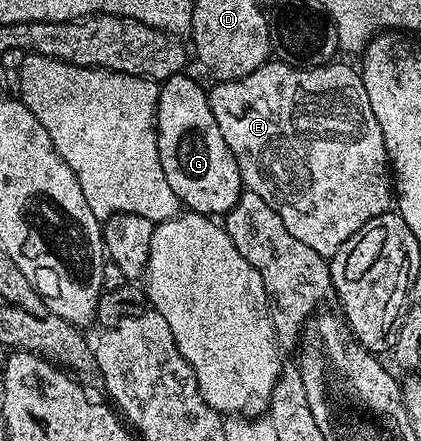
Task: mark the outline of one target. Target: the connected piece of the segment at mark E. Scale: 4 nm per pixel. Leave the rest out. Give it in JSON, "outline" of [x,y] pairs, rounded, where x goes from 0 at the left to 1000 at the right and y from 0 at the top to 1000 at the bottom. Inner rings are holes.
{"outline":[[[644,134],[632,147],[610,152],[610,161],[572,179],[523,181],[511,188],[520,193],[499,195],[492,213],[496,243],[506,252],[506,270],[515,270],[515,288],[525,288],[525,306],[534,306],[534,324],[544,324],[544,342],[553,342],[553,361],[563,361],[563,379],[577,399],[580,422],[594,435],[620,442],[620,451],[629,451],[629,460],[639,460],[639,469],[648,469],[648,478],[667,488],[696,542],[715,542],[724,560],[743,560],[753,578],[779,587],[793,583],[798,569],[831,537],[853,528],[857,515],[876,506],[876,497],[895,497],[895,488],[922,481],[933,465],[933,395],[914,342],[905,279],[895,279],[895,261],[886,261],[886,243],[876,243],[876,215],[867,215],[867,188],[855,159],[805,145],[755,147],[751,156],[710,156],[703,147],[679,147],[675,138]]]}

